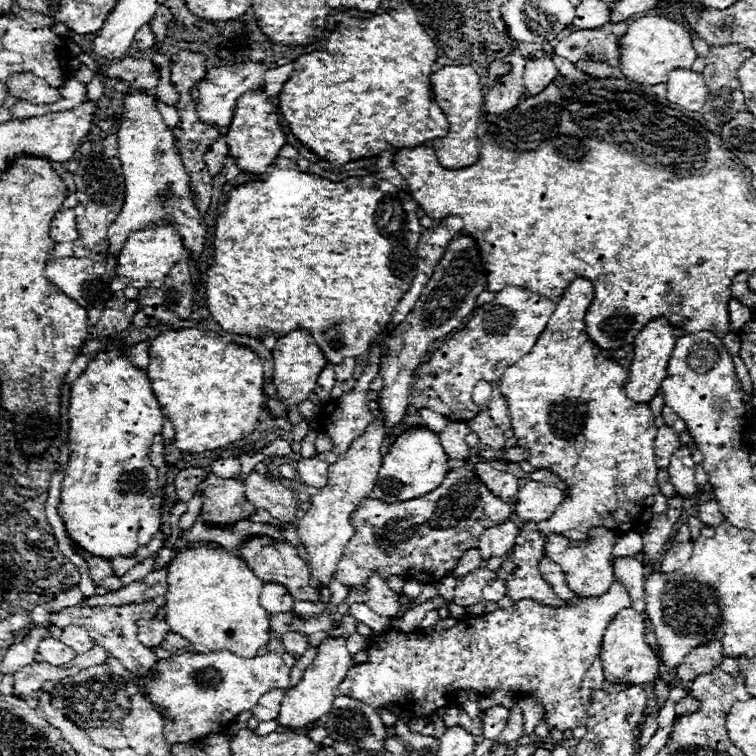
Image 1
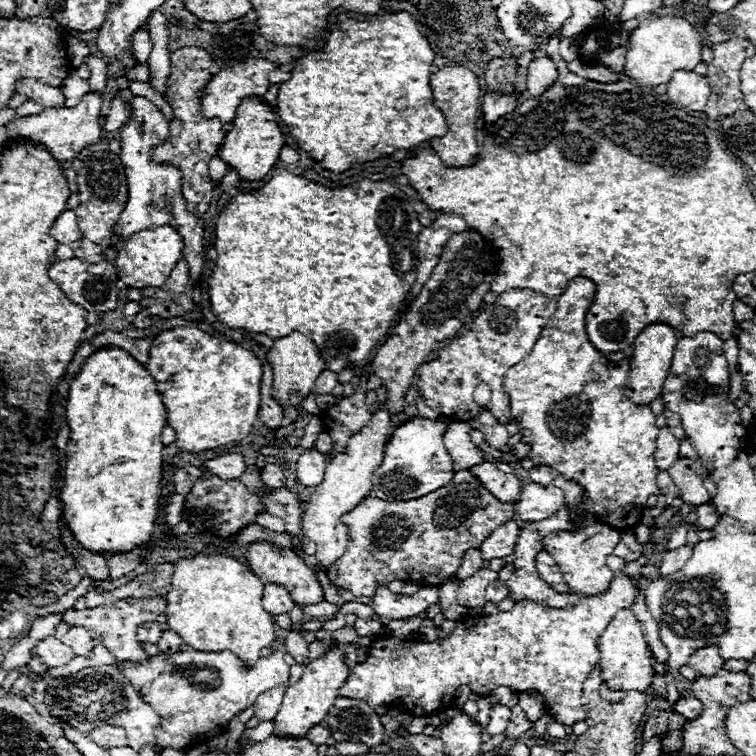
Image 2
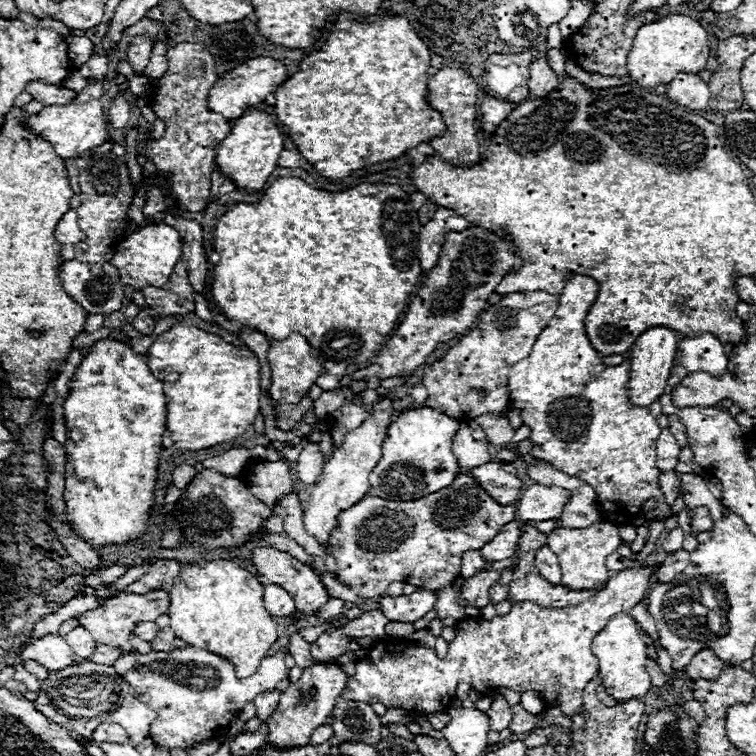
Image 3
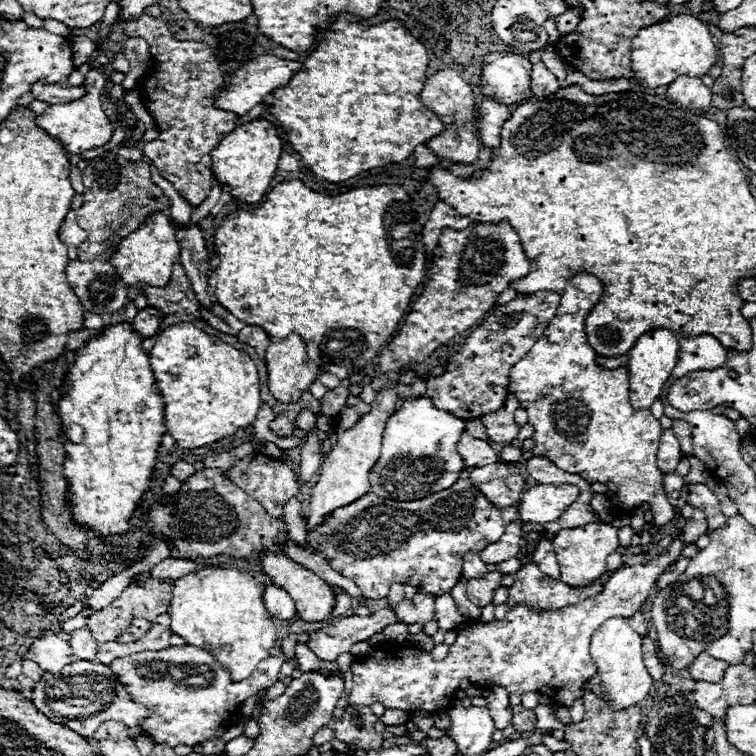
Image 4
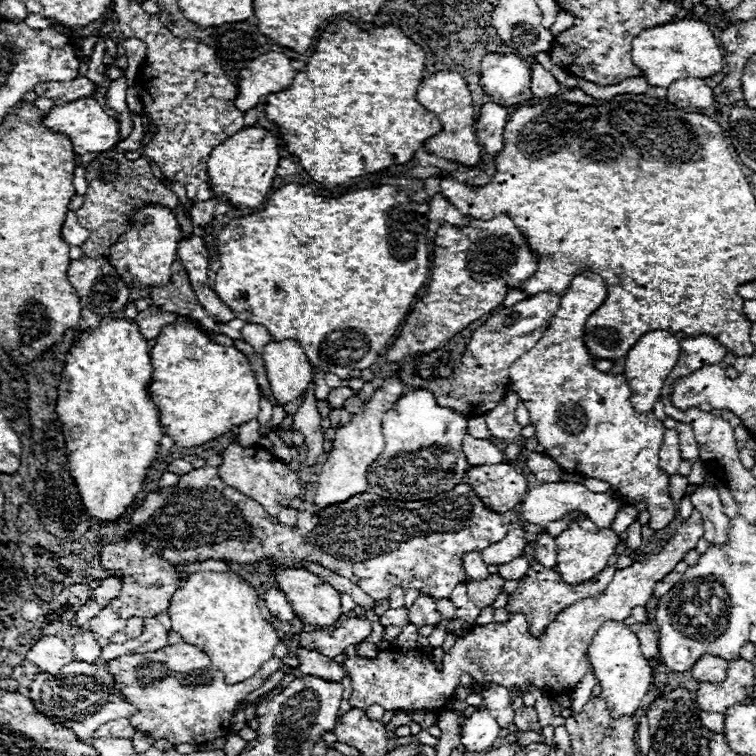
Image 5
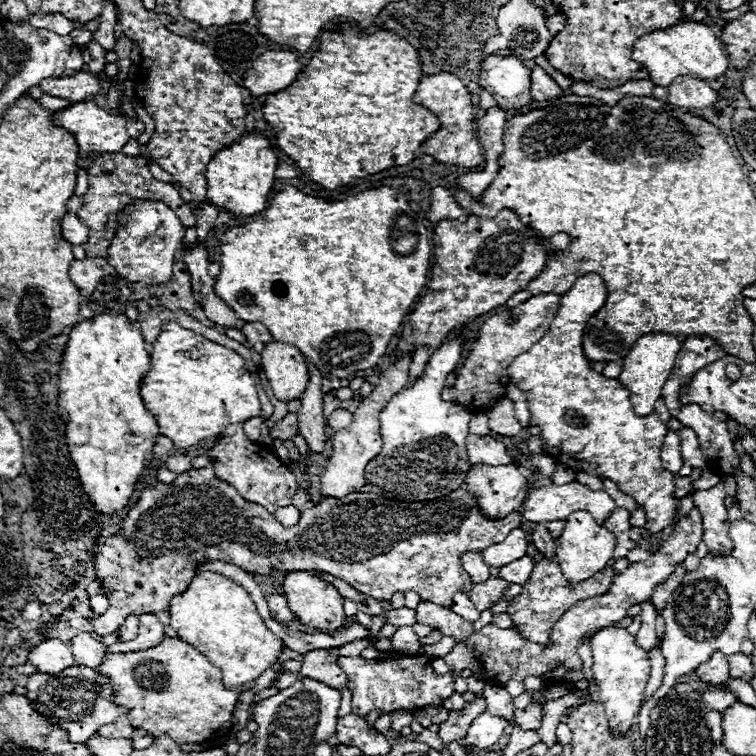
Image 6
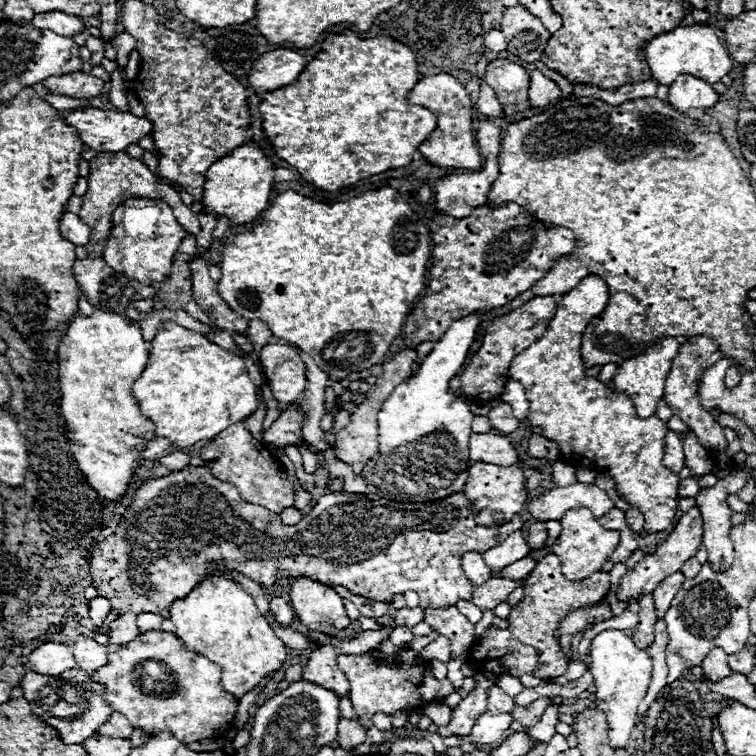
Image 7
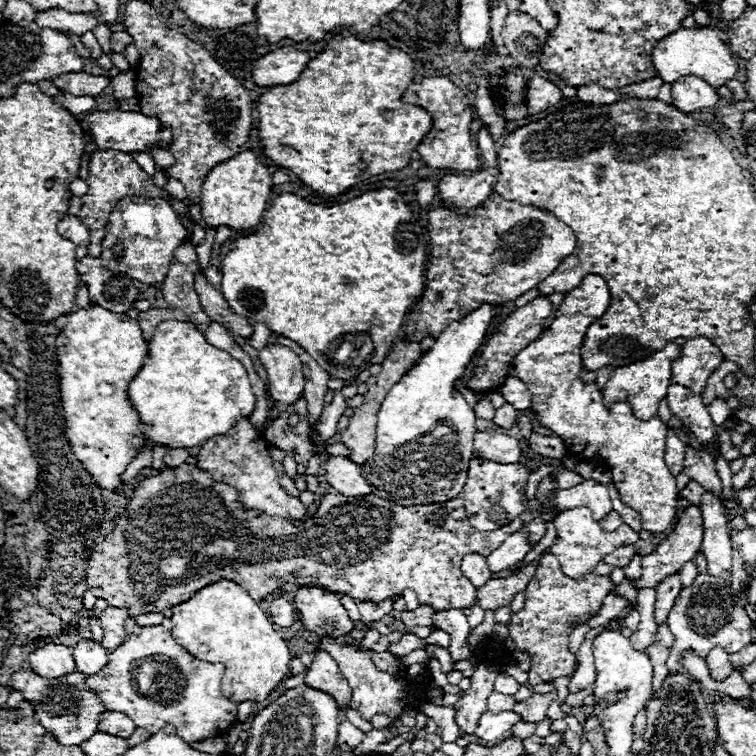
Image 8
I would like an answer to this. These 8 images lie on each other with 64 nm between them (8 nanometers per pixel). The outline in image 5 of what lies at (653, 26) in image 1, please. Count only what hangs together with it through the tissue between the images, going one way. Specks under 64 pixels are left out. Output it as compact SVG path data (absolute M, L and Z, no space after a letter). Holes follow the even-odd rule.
M674 20L664 26L654 26L638 34L638 38L632 40L632 60L646 72L646 80L650 86L662 86L668 88L678 76L702 76L712 78L714 74L722 72L724 68L724 56L718 46L718 40L714 38L708 24L700 20Z

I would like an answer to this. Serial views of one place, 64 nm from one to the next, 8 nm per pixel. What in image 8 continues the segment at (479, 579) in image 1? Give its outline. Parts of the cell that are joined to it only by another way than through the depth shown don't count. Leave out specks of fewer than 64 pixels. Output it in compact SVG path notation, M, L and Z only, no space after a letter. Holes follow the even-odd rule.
M526 566L516 576L488 580L482 588L478 588L478 592L476 592L476 604L482 610L498 610L502 606L510 606L512 598L518 592L524 592L524 588L528 586L532 574L534 574L534 566Z

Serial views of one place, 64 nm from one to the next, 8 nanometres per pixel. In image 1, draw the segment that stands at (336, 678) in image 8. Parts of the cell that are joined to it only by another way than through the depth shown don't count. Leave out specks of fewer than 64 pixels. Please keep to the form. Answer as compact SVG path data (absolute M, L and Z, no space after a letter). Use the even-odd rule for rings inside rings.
M286 632L282 636L282 644L284 644L288 654L292 654L294 658L300 658L306 652L306 648L308 648L308 638L298 634L298 632Z

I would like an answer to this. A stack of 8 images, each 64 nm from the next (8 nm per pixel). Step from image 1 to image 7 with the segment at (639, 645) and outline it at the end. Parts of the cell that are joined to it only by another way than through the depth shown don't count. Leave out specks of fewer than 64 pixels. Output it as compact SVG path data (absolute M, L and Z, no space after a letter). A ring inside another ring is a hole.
M604 630L590 644L592 674L596 682L596 706L604 712L608 722L608 738L612 748L626 748L636 726L638 704L646 696L652 678L652 660L646 650L634 648L630 636L622 630Z

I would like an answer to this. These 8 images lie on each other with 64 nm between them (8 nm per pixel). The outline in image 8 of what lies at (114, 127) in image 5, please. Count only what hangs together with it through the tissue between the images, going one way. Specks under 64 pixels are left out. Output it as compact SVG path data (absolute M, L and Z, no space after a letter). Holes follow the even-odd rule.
M122 110L90 112L90 114L84 114L80 124L82 124L82 128L90 130L98 148L114 148L114 150L122 150L126 154L148 152L148 148L152 148L152 146L168 148L172 142L172 130L168 126L162 126L156 116L144 116L142 112L122 112Z

